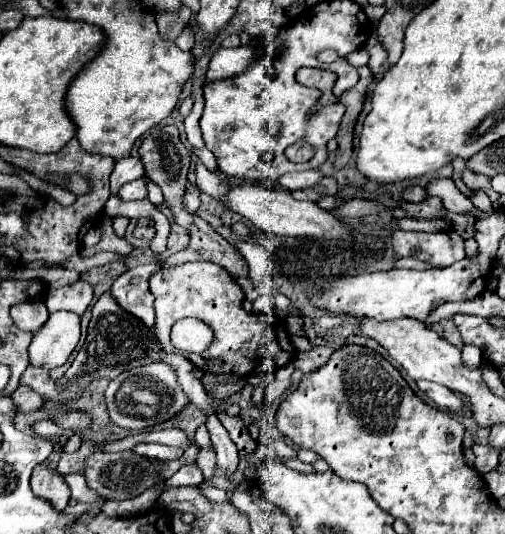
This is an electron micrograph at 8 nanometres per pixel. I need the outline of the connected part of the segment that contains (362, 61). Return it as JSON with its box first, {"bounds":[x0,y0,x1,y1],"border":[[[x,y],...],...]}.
{"bounds":[345,48,369,68],"border":[[[361,48],[347,55],[345,60],[352,66],[359,68],[361,66],[367,65],[369,61],[369,55],[365,48]]]}

